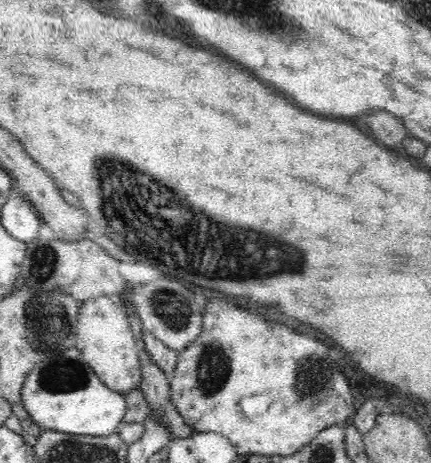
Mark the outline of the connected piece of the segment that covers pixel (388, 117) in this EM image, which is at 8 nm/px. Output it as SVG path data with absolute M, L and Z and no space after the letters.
M372 112L366 116L368 126L372 130L372 138L386 146L400 146L407 138L407 129L403 121L390 112Z

